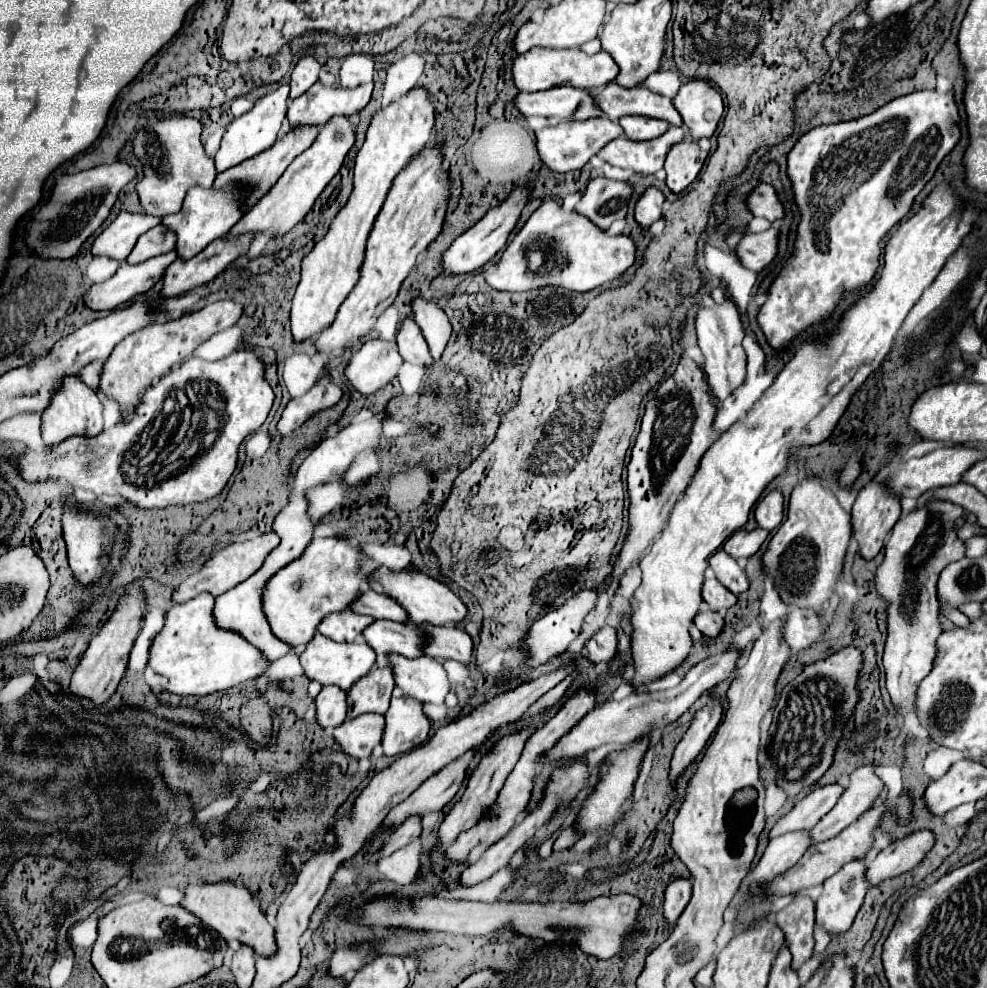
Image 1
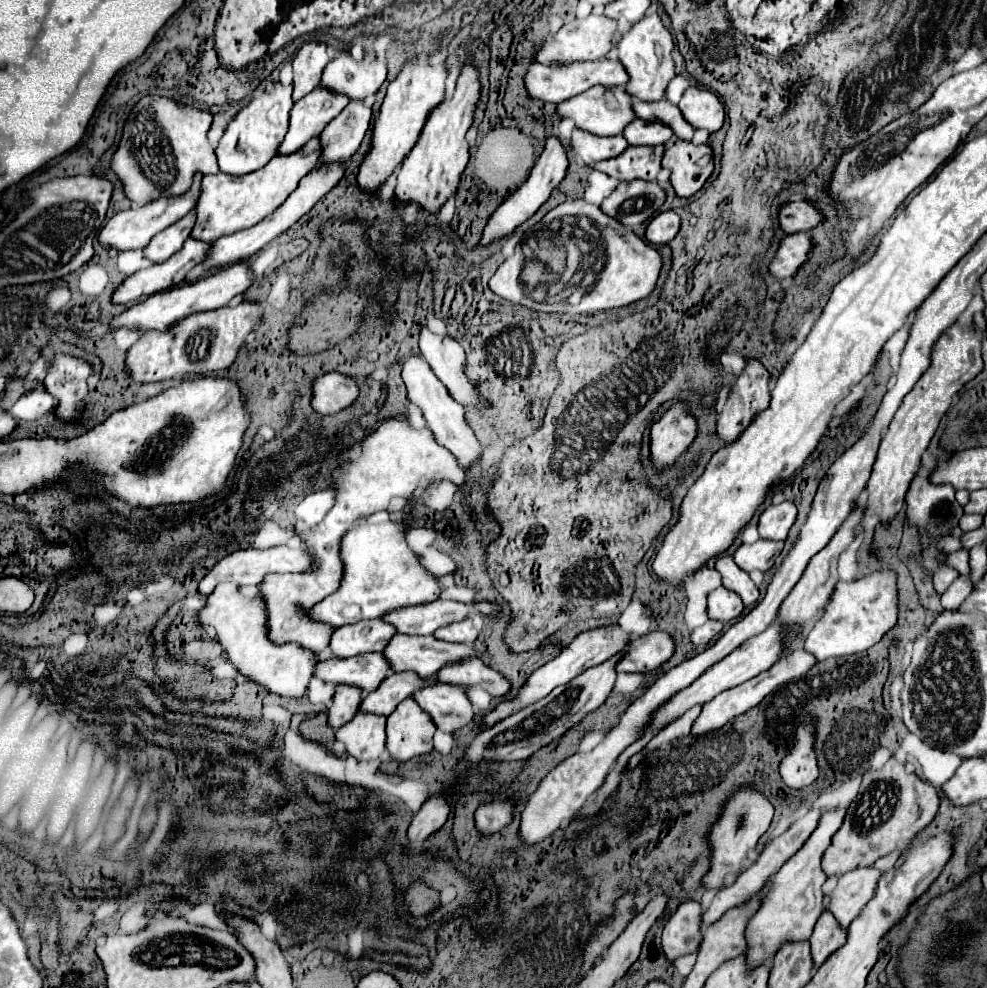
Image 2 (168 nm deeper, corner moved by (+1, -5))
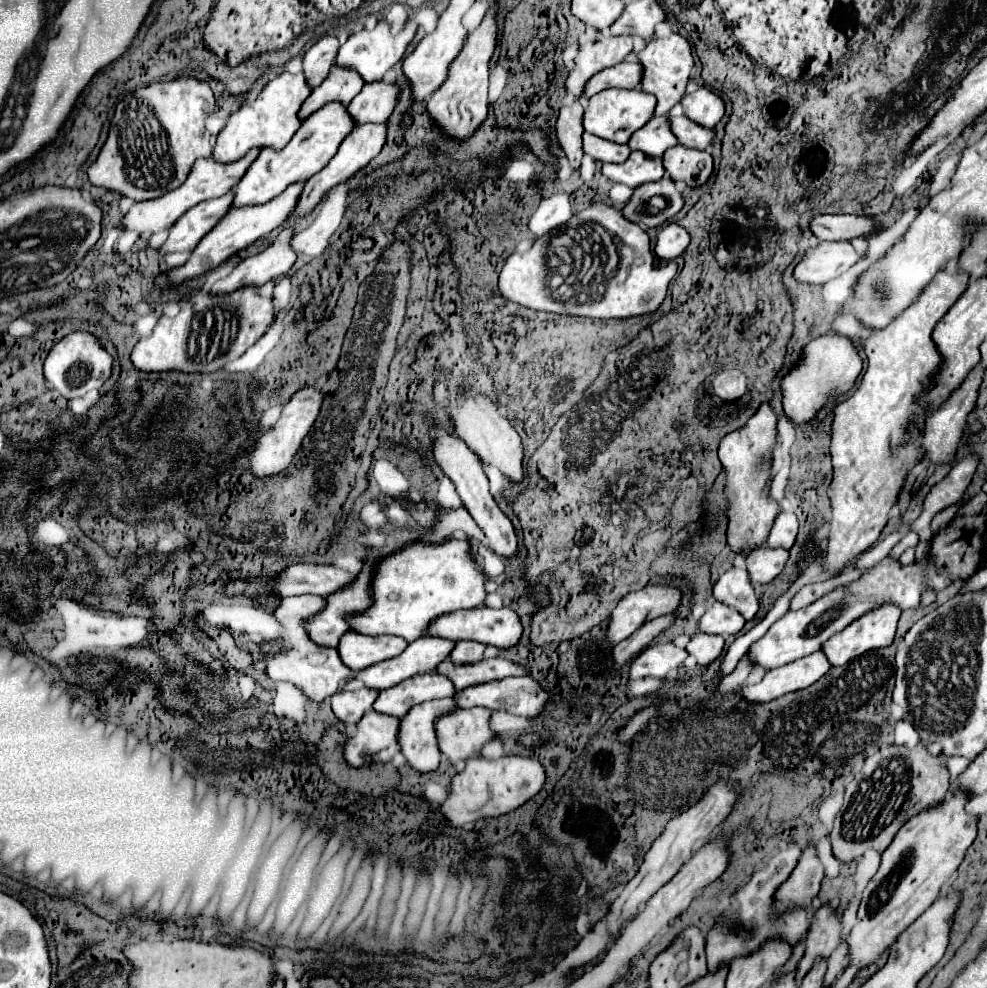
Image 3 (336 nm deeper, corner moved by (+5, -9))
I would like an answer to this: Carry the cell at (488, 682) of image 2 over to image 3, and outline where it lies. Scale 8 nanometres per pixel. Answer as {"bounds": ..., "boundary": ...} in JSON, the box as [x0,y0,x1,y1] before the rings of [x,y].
{"bounds":[454,677,550,717],"boundary":[[[506,677],[504,681],[484,681],[484,685],[472,685],[470,689],[460,689],[456,691],[454,699],[458,707],[502,709],[522,717],[536,717],[540,711],[544,711],[550,695],[532,677]]]}

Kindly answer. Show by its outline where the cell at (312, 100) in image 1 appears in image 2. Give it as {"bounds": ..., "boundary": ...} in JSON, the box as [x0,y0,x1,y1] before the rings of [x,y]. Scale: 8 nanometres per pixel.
{"bounds":[322,51,386,99],"boundary":[[[342,51],[326,65],[322,85],[328,85],[328,89],[338,89],[340,93],[348,93],[350,99],[368,99],[386,81],[386,73],[386,61],[378,61],[376,57],[354,61],[348,51]]]}

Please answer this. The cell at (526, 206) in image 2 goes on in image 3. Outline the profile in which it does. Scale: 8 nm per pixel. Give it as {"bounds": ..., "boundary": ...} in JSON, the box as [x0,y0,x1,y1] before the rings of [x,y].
{"bounds":[556,101,584,171],"boundary":[[[576,101],[574,105],[564,105],[556,121],[558,145],[566,153],[566,159],[570,161],[574,171],[580,167],[580,159],[584,155],[582,151],[582,133],[584,133],[582,113],[584,113],[584,107]]]}

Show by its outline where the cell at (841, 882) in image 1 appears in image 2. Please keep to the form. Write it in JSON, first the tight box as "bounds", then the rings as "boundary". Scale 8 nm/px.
{"bounds":[810,913,846,969],"boundary":[[[828,913],[820,915],[820,921],[810,937],[814,969],[818,969],[836,949],[840,949],[840,945],[844,945],[844,931],[846,929],[836,929],[836,925],[832,927],[832,917],[828,917]]]}

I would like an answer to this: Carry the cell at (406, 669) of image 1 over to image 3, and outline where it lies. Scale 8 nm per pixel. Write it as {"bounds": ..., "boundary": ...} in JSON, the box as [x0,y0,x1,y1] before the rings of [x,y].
{"bounds":[436,709,494,761],"boundary":[[[456,709],[456,713],[450,713],[444,717],[440,717],[440,721],[436,721],[436,737],[438,737],[438,745],[440,751],[450,759],[450,761],[466,761],[470,755],[476,755],[478,749],[494,737],[494,731],[488,725],[488,717],[490,711],[488,709]]]}

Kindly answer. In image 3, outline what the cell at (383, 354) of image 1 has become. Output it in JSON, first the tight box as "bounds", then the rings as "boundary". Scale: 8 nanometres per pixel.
{"bounds":[248,387,324,477],"boundary":[[[312,387],[312,389],[302,389],[298,393],[292,395],[292,399],[284,405],[282,409],[282,415],[278,419],[278,423],[268,431],[264,433],[254,451],[248,455],[248,461],[250,461],[250,469],[254,475],[258,477],[264,477],[264,475],[274,475],[274,473],[280,473],[282,469],[286,469],[294,457],[294,453],[300,449],[300,443],[302,439],[308,435],[310,427],[314,425],[318,413],[320,413],[320,405],[324,401],[324,393],[320,393],[320,389]]]}

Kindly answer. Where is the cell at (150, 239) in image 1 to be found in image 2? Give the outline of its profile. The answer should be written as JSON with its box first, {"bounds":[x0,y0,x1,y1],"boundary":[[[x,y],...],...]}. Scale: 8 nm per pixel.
{"bounds":[144,209,196,263],"boundary":[[[192,209],[184,219],[172,225],[172,229],[164,229],[164,233],[152,237],[152,241],[144,247],[144,255],[156,263],[170,259],[174,253],[182,249],[184,241],[190,237],[194,223],[196,223],[196,209]]]}

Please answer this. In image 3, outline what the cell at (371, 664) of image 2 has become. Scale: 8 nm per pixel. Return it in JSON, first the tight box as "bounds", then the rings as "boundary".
{"bounds":[356,637,454,689],"boundary":[[[420,637],[412,641],[400,657],[392,661],[382,661],[380,665],[370,665],[356,673],[356,679],[362,681],[370,689],[388,689],[408,677],[430,673],[436,665],[448,659],[454,641],[440,639],[440,637]]]}

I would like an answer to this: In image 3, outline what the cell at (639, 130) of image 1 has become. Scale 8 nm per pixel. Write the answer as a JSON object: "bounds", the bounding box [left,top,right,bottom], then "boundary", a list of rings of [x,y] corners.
{"bounds":[628,117,678,157],"boundary":[[[652,117],[648,125],[644,125],[644,129],[638,129],[628,141],[630,149],[638,149],[652,157],[662,157],[664,151],[674,147],[676,143],[678,139],[670,131],[666,117]]]}

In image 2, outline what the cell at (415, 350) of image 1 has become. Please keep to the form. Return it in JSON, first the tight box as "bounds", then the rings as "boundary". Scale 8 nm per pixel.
{"bounds":[402,357,482,471],"boundary":[[[410,357],[408,361],[404,361],[402,379],[408,389],[408,399],[420,407],[436,441],[456,457],[458,467],[462,471],[470,471],[474,465],[478,465],[480,455],[482,455],[482,447],[480,447],[474,431],[466,423],[464,409],[462,409],[462,405],[456,405],[456,401],[452,401],[452,397],[448,397],[448,389],[444,389],[440,379],[432,373],[432,369],[428,369],[426,361],[422,357]]]}

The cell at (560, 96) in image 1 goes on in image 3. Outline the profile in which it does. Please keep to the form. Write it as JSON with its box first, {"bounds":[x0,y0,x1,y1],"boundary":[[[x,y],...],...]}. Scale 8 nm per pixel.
{"bounds":[584,89,656,143],"boundary":[[[606,89],[606,91],[600,91],[596,93],[594,97],[590,97],[588,101],[588,107],[584,111],[584,131],[596,135],[596,137],[602,137],[602,139],[608,139],[608,141],[614,141],[614,143],[628,143],[630,135],[634,131],[638,131],[652,115],[656,107],[656,97],[644,93],[644,91],[638,91],[638,89]]]}

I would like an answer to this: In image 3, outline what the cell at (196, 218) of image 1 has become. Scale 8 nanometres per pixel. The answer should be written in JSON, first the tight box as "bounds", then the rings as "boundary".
{"bounds":[232,103,354,209],"boundary":[[[328,103],[316,113],[312,113],[282,151],[272,151],[272,149],[260,151],[256,161],[248,167],[248,173],[244,173],[244,177],[232,187],[234,193],[232,209],[248,207],[248,205],[264,205],[272,201],[272,197],[278,197],[288,185],[296,181],[306,183],[314,173],[318,173],[328,165],[338,145],[352,131],[352,125],[354,123],[346,113],[346,107],[340,103]]]}

